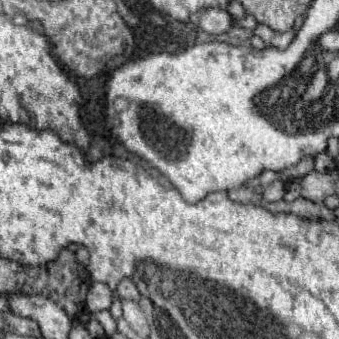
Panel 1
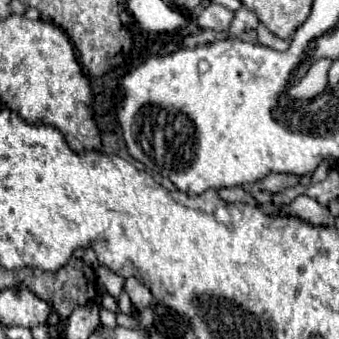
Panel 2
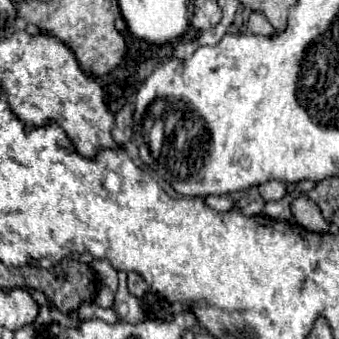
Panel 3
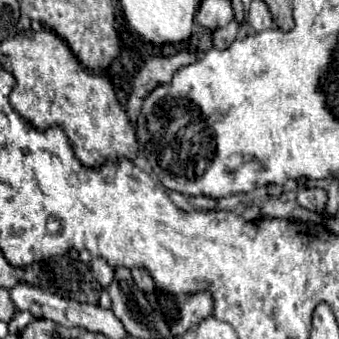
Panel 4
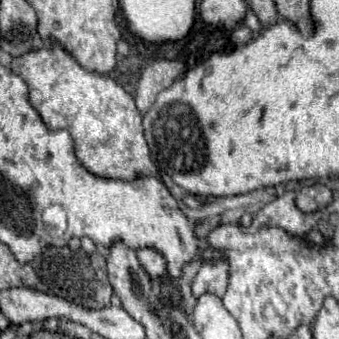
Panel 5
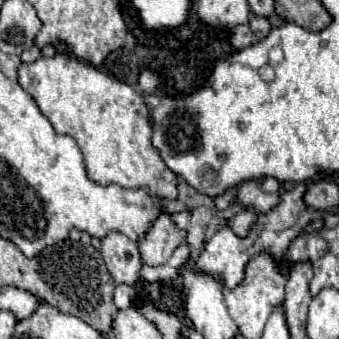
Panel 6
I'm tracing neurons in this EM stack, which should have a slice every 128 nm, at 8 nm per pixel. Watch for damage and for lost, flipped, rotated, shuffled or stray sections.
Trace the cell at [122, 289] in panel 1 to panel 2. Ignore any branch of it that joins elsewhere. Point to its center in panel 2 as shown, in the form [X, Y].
[141, 296]

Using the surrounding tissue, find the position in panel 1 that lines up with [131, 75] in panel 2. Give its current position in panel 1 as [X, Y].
[131, 74]

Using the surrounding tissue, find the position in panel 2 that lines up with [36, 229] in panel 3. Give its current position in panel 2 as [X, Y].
[43, 230]

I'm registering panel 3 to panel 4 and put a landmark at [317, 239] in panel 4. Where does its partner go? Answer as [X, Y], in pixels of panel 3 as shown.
[313, 246]

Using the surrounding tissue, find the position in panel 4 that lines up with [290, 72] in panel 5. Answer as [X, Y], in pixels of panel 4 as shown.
[288, 69]

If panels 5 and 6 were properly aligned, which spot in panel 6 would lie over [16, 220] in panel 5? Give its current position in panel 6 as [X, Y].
[16, 218]

